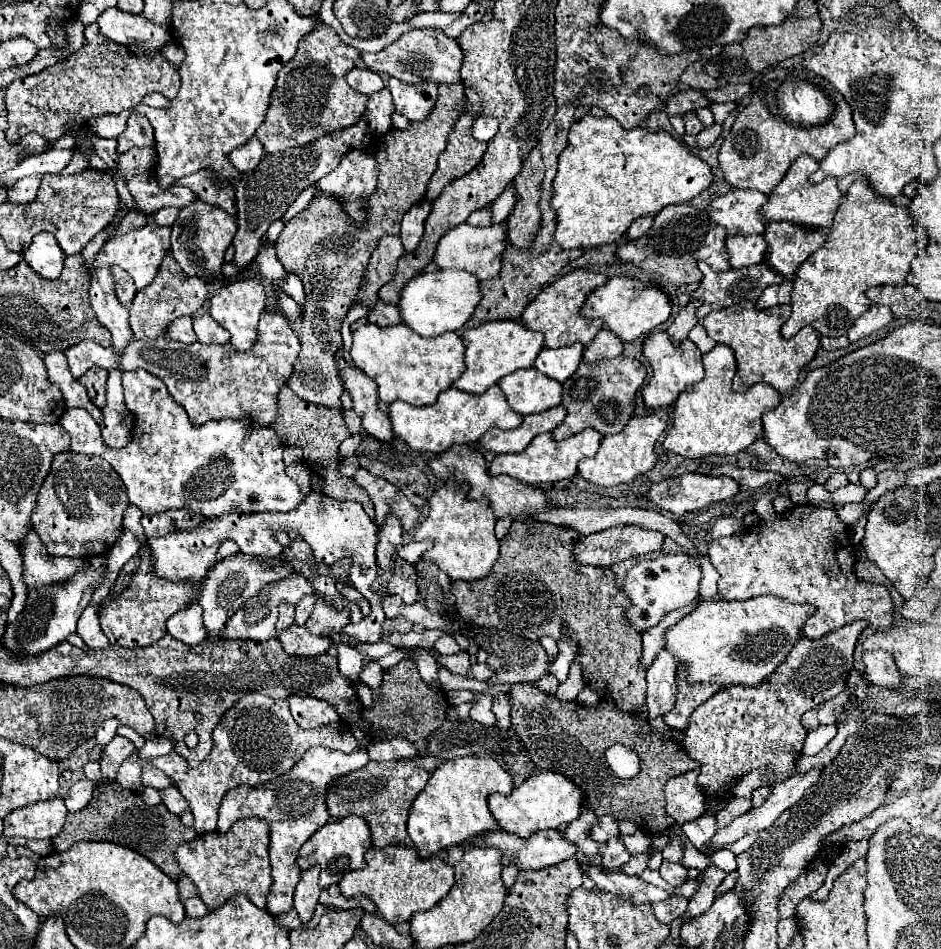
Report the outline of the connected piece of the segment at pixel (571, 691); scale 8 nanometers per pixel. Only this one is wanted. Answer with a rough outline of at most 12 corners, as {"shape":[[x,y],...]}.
{"shape":[[571,664],[569,676],[559,684],[559,700],[575,700],[585,688],[581,666]]}

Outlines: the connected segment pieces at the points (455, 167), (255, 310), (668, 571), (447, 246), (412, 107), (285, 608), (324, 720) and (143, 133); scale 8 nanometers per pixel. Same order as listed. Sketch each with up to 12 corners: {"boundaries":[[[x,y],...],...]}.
{"boundaries":[[[459,116],[439,156],[425,200],[479,164],[487,144],[471,136],[473,116]],[[257,278],[219,288],[209,314],[237,352],[253,348],[265,310]],[[663,554],[635,564],[623,594],[643,634],[699,590],[699,562]],[[459,224],[437,244],[439,270],[489,280],[501,270],[505,224]],[[389,80],[395,110],[411,122],[427,118],[437,84]],[[279,604],[277,632],[293,624],[293,606]],[[293,694],[287,698],[299,726],[329,724],[337,712],[325,700]],[[131,114],[119,136],[119,152],[155,144],[149,120]]]}

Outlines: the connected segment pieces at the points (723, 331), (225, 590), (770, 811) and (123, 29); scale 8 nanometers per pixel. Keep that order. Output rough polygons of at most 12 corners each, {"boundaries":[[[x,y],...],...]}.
{"boundaries":[[[753,302],[703,318],[735,350],[733,390],[755,382],[787,392],[817,350],[803,326],[785,340],[781,308]],[[231,556],[207,572],[197,602],[207,640],[223,640],[225,620],[289,566],[265,570]],[[819,770],[773,784],[759,808],[717,830],[709,850],[769,828],[819,780]],[[117,8],[99,14],[101,34],[157,52],[171,40],[159,26]]]}

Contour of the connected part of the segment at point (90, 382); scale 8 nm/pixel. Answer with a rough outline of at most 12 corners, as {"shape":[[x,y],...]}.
{"shape":[[91,368],[79,380],[97,408],[105,406],[107,370]]}

